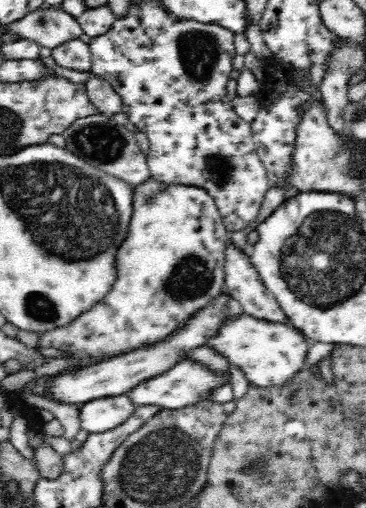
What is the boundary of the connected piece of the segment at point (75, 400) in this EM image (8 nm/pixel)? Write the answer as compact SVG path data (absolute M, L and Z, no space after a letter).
M223 291L211 298L211 301L200 310L197 310L189 319L186 319L182 326L178 325L170 331L163 339L157 340L154 344L146 345L130 351L107 361L88 365L84 369L63 375L55 376L47 383L49 392L53 394L54 401L62 404L81 404L87 401L94 401L100 398L128 395L134 388L144 382L160 377L166 372L172 371L180 362L183 362L196 348L208 345L212 338L216 338L230 317L228 304L233 296Z

